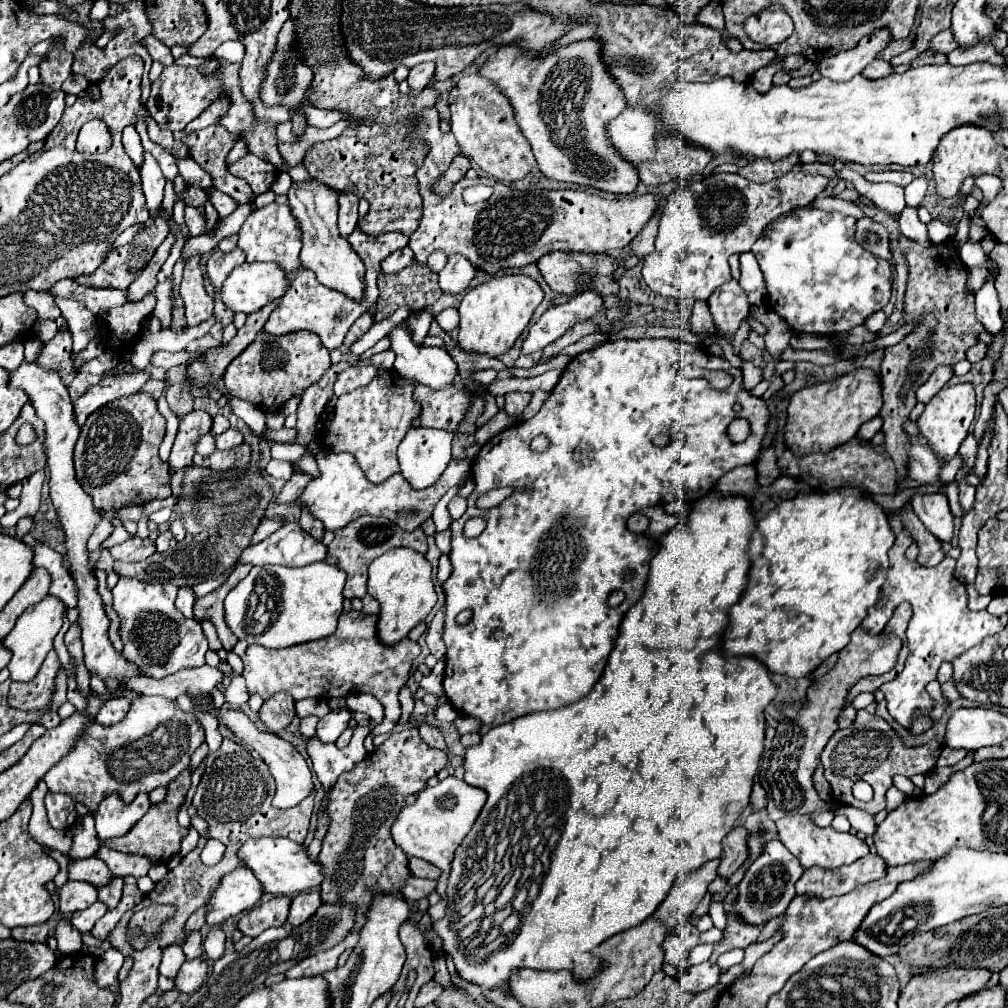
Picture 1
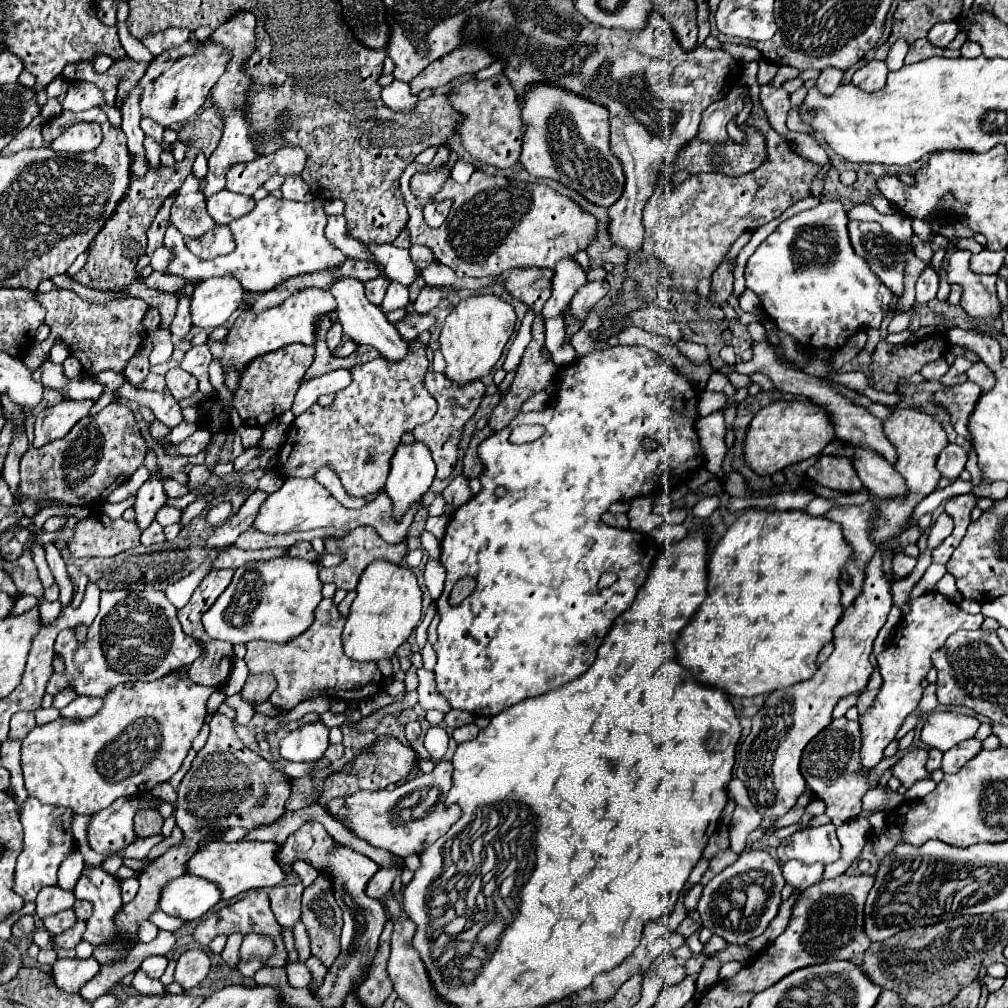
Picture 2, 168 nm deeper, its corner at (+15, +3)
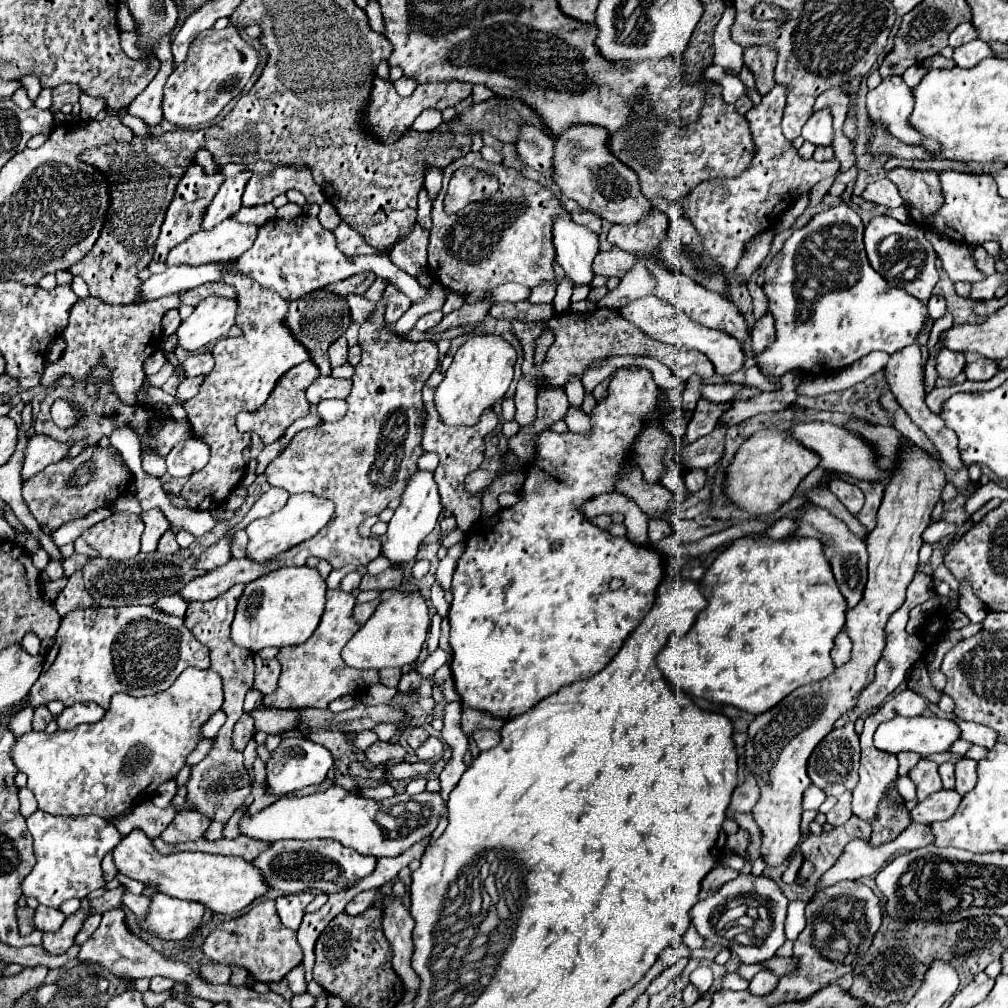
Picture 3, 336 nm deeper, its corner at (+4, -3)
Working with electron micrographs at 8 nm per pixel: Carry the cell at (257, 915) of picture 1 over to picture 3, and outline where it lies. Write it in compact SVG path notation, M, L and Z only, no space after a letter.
M267 899L259 905L255 905L251 911L241 915L239 919L229 919L221 925L217 925L209 937L205 937L203 955L217 963L239 963L243 965L255 981L281 981L293 967L301 963L301 947L297 943L295 931L283 927L279 921L275 901Z

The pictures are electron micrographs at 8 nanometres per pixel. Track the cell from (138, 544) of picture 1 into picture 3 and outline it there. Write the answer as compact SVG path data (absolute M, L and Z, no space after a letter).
M113 513L109 519L89 527L87 531L83 531L83 539L85 543L97 551L99 557L103 559L131 559L139 553L141 549L141 533L143 533L143 521L139 515L131 515L131 513Z

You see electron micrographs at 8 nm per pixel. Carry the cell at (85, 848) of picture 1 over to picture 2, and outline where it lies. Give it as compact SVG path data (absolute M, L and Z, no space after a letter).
M80 851L70 853L70 857L64 859L64 863L58 871L58 885L64 891L72 891L80 879L80 875L82 875L82 869L84 869L84 861L82 861Z

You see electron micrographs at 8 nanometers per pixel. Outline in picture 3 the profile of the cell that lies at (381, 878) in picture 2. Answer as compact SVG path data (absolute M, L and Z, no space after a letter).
M369 889L369 891L361 891L353 901L347 903L345 913L349 915L361 915L363 911L367 911L369 907L373 907L375 899L379 897L379 889Z

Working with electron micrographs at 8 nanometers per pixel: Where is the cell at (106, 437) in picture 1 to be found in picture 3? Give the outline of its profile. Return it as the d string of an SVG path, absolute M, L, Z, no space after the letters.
M91 445L91 447L83 449L77 457L67 457L67 459L63 459L59 463L51 463L41 473L37 473L35 477L27 479L23 483L23 499L25 499L31 515L39 521L39 525L45 525L49 529L57 529L63 523L69 523L69 521L75 521L79 517L85 517L87 513L91 513L91 511L95 511L99 507L111 507L117 497L127 493L131 481L133 481L133 473L125 465L125 461L119 455L119 451L115 451L115 447L103 449L99 445Z

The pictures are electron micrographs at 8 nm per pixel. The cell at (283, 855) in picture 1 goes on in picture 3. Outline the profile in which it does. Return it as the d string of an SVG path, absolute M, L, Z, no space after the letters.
M133 829L129 835L121 837L113 849L113 863L119 873L137 879L141 883L153 883L159 891L207 905L213 913L237 913L245 909L253 899L263 897L271 887L265 883L263 873L251 861L231 855L211 855L211 853L173 853L161 855L153 849L151 839L141 831Z

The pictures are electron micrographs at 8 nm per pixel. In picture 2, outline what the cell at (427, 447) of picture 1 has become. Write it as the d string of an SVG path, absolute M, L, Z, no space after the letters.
M424 443L398 445L392 457L392 469L384 485L392 499L392 517L400 523L404 513L422 501L434 481L436 465Z

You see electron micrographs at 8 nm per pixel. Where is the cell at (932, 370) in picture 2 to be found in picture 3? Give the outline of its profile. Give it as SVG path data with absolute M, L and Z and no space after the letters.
M943 349L939 355L937 355L937 373L939 377L943 379L949 379L953 381L965 367L965 357L963 353L955 353L955 351L949 351L949 349Z

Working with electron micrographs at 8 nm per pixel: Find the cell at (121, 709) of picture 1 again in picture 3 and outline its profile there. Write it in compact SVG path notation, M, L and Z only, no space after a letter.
M75 703L71 707L65 707L63 713L57 717L59 729L73 729L81 723L95 723L103 719L105 709L95 703Z

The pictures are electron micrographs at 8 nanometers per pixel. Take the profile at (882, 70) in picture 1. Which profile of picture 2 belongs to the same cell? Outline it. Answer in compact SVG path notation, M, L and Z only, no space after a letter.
M870 61L854 73L852 85L862 87L864 91L878 91L886 85L886 75L888 67L884 61Z

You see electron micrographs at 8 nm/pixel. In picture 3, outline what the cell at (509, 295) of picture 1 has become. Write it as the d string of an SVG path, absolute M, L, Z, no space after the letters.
M469 335L467 341L457 349L451 367L445 371L445 379L437 387L435 405L439 415L449 425L475 425L487 407L507 395L513 381L513 365L517 353L511 343L501 335Z

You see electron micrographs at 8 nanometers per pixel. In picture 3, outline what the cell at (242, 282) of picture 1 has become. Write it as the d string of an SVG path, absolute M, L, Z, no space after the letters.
M207 297L177 329L179 347L199 351L211 347L219 337L227 335L235 325L239 301L235 297Z

